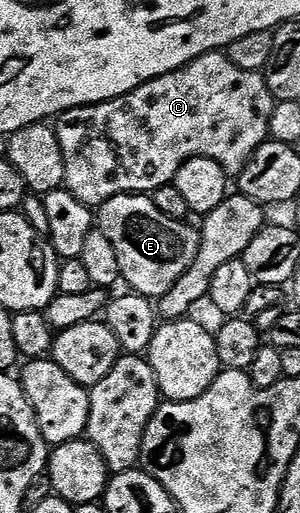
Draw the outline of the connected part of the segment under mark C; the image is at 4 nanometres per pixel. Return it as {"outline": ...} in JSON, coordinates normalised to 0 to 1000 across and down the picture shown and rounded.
{"outline":[[[743,99],[690,101],[683,109],[667,109],[630,121],[620,131],[580,136],[567,144],[540,144],[510,156],[493,156],[483,164],[460,168],[447,177],[427,179],[413,187],[397,187],[377,195],[347,195],[333,203],[290,203],[280,211],[237,211],[227,218],[200,220],[180,248],[193,277],[207,285],[207,308],[220,316],[213,357],[227,372],[247,378],[247,386],[260,386],[297,402],[330,402],[383,382],[513,376],[520,368],[577,357],[603,324],[620,314],[643,312],[653,304],[683,304],[713,316],[727,316],[747,326],[747,333],[760,337],[763,345],[797,345],[800,333],[833,316],[840,302],[897,271],[893,248],[900,246],[910,209],[913,189],[870,142],[807,136],[793,129],[780,129],[780,121],[767,121]]]}

